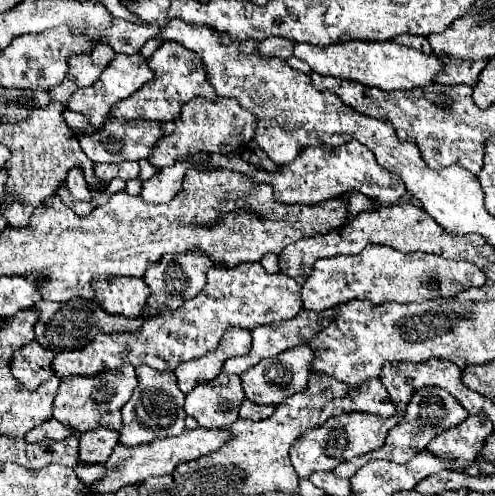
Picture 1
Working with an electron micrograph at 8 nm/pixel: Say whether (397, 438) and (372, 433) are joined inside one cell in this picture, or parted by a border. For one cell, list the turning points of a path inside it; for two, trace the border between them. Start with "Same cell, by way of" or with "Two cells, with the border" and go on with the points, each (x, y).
Two cells, with the border (334, 471), (334, 468), (337, 468), (342, 462), (347, 462), (358, 456), (379, 450), (384, 445), (388, 432), (404, 419), (406, 409)

